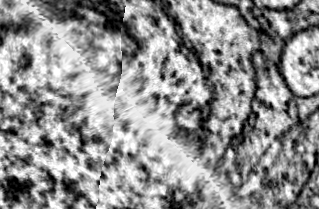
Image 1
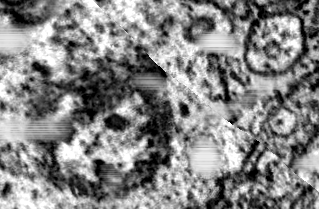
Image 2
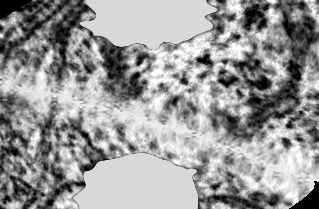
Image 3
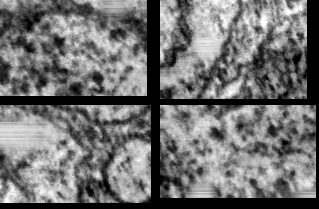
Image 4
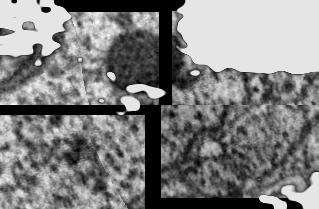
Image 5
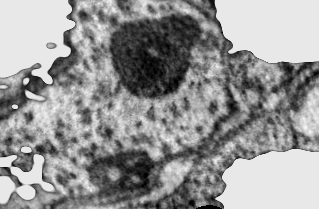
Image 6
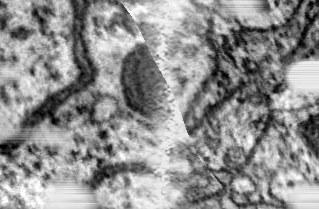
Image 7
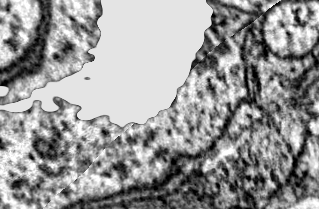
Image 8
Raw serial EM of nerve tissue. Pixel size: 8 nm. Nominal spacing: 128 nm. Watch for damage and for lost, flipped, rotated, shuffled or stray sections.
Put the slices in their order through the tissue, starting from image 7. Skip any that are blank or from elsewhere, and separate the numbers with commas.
7, 6, 8, 5, 2, 3, 4, 1

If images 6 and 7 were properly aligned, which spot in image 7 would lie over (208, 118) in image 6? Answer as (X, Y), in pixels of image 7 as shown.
(199, 97)

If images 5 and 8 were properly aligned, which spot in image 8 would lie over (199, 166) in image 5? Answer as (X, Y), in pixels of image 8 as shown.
(218, 186)

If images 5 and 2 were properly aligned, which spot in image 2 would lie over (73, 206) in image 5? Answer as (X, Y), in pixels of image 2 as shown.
(92, 194)

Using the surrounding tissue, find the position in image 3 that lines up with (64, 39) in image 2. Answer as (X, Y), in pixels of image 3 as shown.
(281, 117)

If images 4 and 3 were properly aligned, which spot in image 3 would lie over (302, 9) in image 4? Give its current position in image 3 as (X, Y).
(32, 177)

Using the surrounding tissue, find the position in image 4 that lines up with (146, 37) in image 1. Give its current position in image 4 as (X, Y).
(129, 49)

